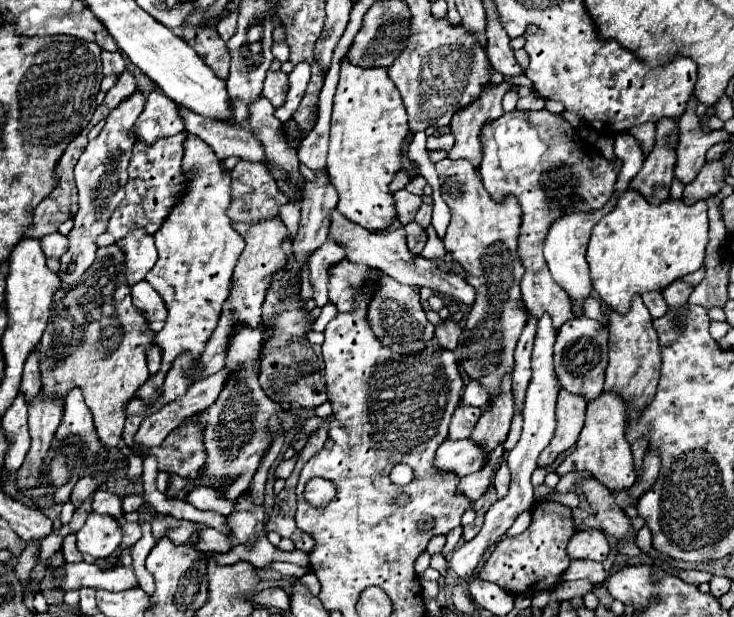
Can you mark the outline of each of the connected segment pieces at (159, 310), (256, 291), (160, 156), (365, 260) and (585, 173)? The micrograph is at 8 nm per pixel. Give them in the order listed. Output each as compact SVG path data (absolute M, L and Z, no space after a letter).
M142 280L140 284L132 286L132 300L140 312L146 312L146 320L150 320L150 330L158 332L168 316L162 298L158 298L158 292L154 292L154 288L150 288L146 280Z
M280 216L270 218L270 220L258 220L256 224L238 224L234 222L234 230L238 230L238 234L244 238L246 248L236 264L234 270L234 284L230 290L230 296L222 308L222 316L218 322L218 328L214 330L212 338L206 344L206 350L200 358L202 364L202 372L200 378L216 374L218 370L224 368L226 364L226 352L230 346L230 336L234 336L234 326L242 324L242 326L250 326L250 328L258 328L260 326L260 318L262 318L262 302L266 298L266 290L272 282L272 276L282 270L286 266L286 252L282 250L282 242L286 238L290 238L290 232L286 228L286 224L282 222Z
M186 132L162 138L152 146L140 142L134 144L128 166L130 180L126 184L126 196L114 210L106 232L98 238L98 248L114 244L122 236L126 236L126 232L136 228L146 228L150 234L158 232L158 226L162 224L166 214L170 214L172 204L180 200L182 184L186 184L186 180L182 180L182 140L186 140Z
M334 212L332 218L330 218L330 236L334 236L334 240L342 240L342 244L346 244L346 256L352 262L366 264L370 268L382 270L384 274L392 276L400 284L416 284L416 286L428 286L428 288L438 290L442 296L432 296L432 308L438 310L438 312L444 308L444 298L450 296L450 294L454 298L458 298L458 302L468 304L468 306L474 300L474 288L462 276L450 274L450 272L442 272L436 262L412 256L410 250L408 250L408 246L406 246L406 232L404 230L386 234L386 236L372 234L368 230L362 230L362 226L346 220L340 212Z
M548 110L538 112L506 112L502 118L488 122L482 130L484 158L480 164L480 176L484 188L496 202L504 202L506 196L516 196L522 206L522 234L520 234L520 260L526 268L522 278L522 298L528 312L538 318L550 314L556 332L566 322L576 318L570 308L570 296L556 284L548 272L542 256L542 244L550 224L564 214L576 210L598 210L602 208L616 184L622 162L608 162L594 146L586 140L580 142L576 130L560 116Z

